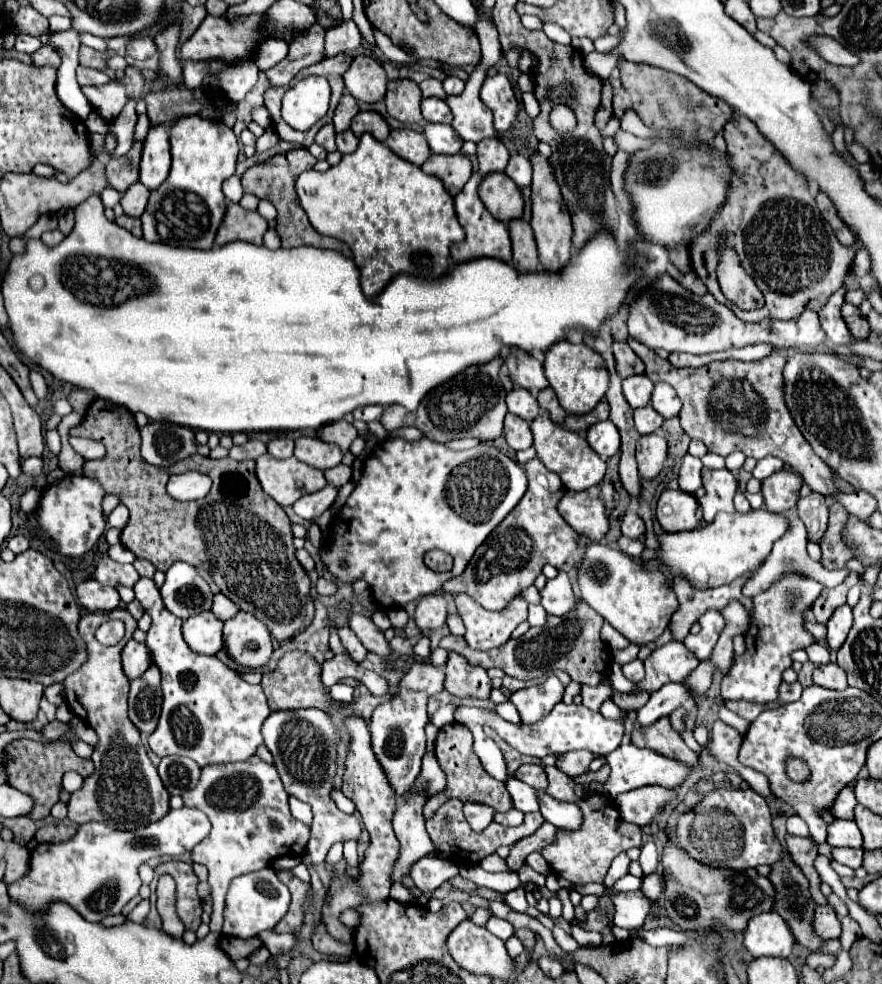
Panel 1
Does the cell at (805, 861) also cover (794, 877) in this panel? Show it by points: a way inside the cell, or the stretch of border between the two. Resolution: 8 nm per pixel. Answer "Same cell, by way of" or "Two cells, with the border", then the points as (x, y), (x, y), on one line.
Two cells, with the border (787, 850), (793, 861), (808, 877), (810, 894), (817, 905)

